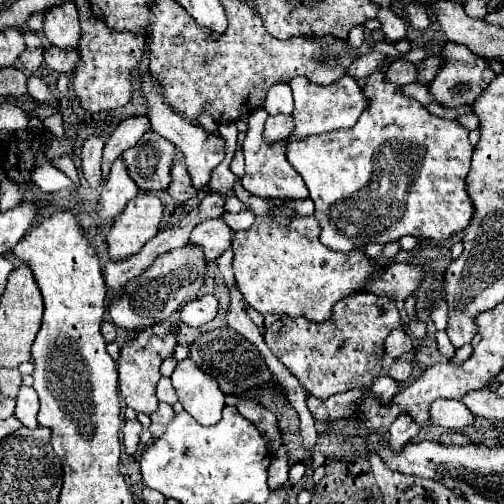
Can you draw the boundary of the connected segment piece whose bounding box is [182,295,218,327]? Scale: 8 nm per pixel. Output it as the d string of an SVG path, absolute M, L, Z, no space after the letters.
M204 295L194 301L194 319L182 319L184 325L200 327L218 315L218 299L214 295Z

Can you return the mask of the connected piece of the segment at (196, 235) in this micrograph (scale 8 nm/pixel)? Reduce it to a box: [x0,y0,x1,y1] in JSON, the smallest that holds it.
[190,217,232,261]

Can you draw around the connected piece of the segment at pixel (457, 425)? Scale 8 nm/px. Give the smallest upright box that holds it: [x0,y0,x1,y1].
[432,399,474,431]

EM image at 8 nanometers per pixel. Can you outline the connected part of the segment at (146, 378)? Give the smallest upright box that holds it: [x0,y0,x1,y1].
[118,319,180,415]

